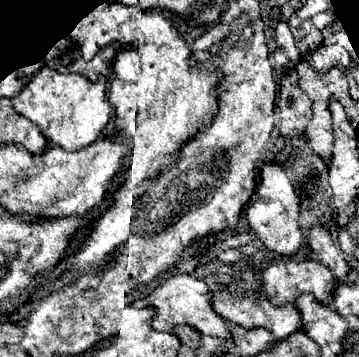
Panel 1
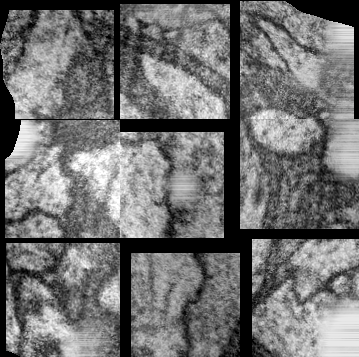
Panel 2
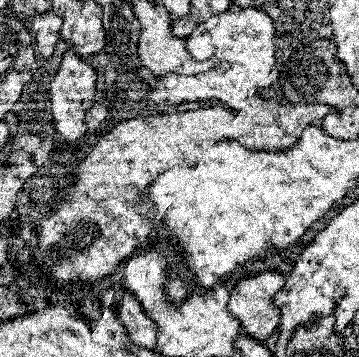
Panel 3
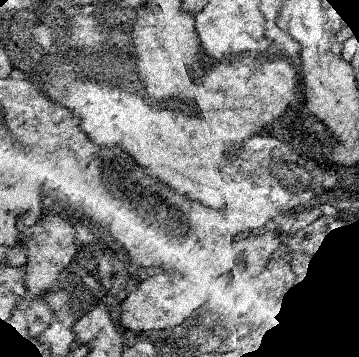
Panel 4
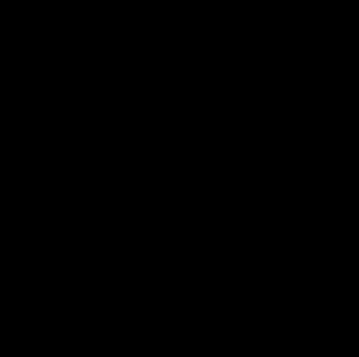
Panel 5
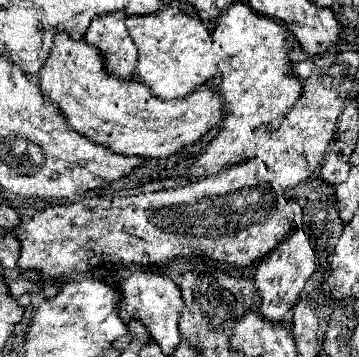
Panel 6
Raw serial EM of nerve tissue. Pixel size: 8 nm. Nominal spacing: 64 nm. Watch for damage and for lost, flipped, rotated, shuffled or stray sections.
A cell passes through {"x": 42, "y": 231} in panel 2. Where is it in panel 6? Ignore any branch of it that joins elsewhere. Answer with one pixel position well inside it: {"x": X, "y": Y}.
{"x": 107, "y": 33}

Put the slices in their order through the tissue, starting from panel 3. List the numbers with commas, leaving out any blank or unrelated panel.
3, 2, 4, 1, 6

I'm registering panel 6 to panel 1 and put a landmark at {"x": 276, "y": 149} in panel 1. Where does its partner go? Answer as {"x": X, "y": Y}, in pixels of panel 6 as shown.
{"x": 304, "y": 191}

